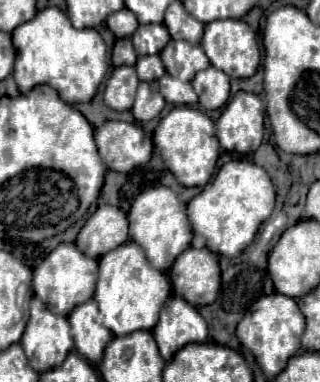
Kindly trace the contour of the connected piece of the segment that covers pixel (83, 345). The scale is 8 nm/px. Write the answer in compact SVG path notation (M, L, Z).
M96 300L76 306L68 314L68 320L78 354L90 362L100 362L106 344L112 340L112 332L102 324L102 314Z

